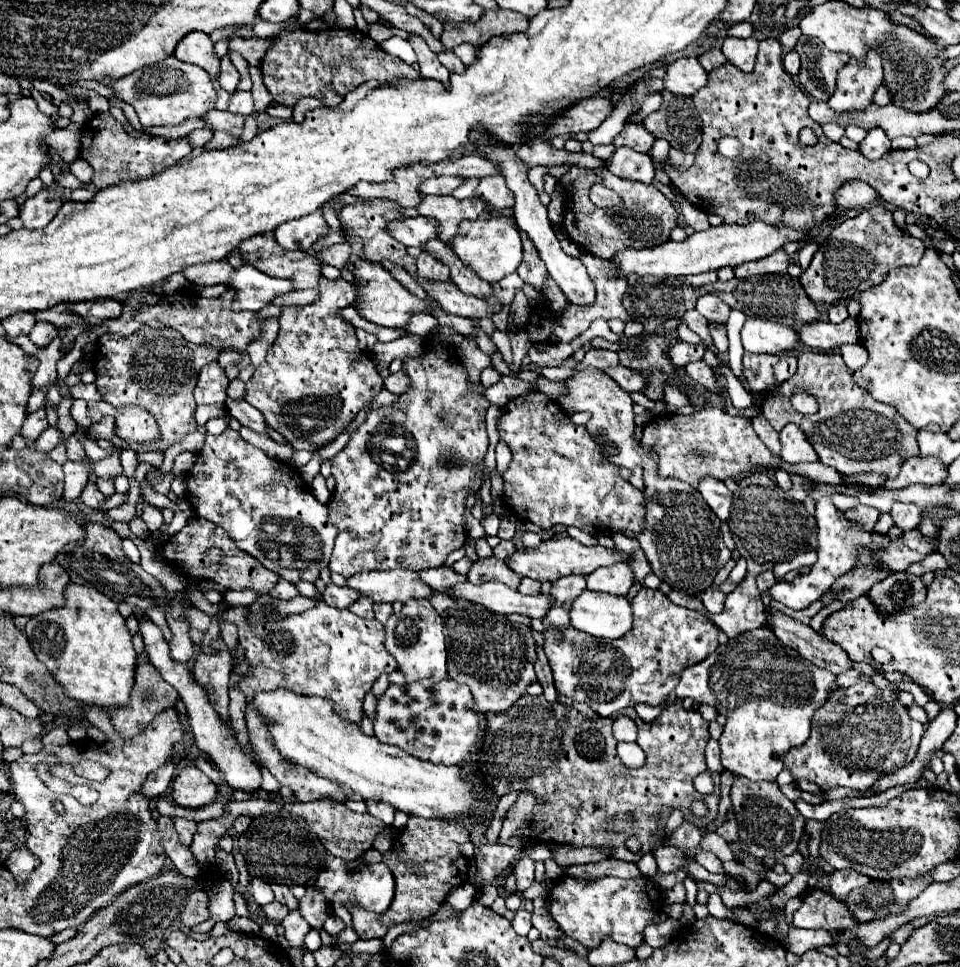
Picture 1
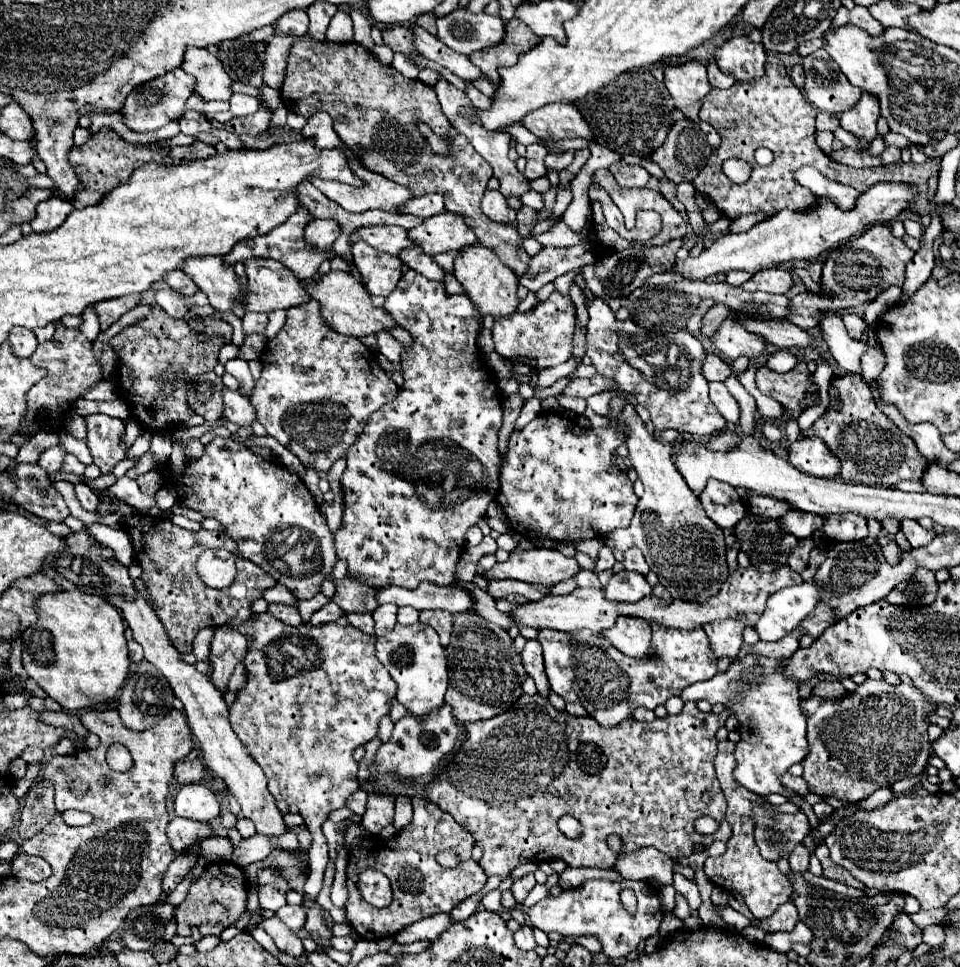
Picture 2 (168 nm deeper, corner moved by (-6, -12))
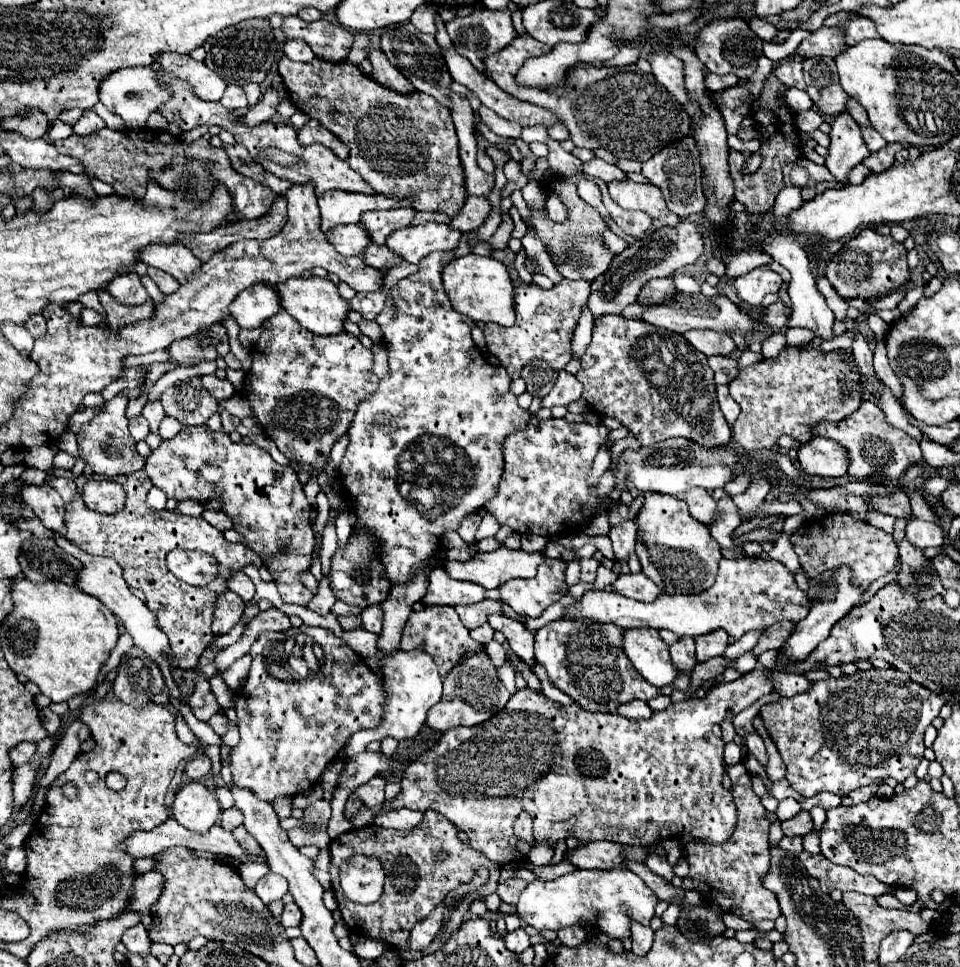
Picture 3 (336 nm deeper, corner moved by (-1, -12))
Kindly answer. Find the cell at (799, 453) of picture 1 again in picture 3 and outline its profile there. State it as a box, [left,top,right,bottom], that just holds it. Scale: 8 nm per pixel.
[798,437,848,477]

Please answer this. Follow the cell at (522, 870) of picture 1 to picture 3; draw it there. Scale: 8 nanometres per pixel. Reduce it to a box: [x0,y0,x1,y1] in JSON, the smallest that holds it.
[496,877,528,905]

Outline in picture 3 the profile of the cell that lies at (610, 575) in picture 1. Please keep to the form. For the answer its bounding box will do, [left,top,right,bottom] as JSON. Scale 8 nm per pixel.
[612,573,660,601]

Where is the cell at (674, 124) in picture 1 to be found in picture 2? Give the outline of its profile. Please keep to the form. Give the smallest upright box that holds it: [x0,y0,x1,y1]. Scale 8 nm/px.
[651,119,711,183]

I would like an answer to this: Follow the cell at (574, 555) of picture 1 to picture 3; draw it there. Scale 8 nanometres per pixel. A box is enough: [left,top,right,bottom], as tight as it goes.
[444,547,544,589]

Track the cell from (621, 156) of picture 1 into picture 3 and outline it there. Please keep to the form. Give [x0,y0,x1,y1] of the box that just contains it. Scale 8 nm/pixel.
[584,159,628,183]

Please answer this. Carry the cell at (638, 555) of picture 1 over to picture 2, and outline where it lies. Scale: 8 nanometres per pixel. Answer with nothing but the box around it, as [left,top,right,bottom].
[623,547,649,575]

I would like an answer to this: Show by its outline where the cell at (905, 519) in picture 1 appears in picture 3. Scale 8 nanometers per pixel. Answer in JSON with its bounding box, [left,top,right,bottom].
[906,519,944,549]

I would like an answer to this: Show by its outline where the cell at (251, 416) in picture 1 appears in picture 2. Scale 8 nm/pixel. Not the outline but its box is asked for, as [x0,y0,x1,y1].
[223,389,255,427]

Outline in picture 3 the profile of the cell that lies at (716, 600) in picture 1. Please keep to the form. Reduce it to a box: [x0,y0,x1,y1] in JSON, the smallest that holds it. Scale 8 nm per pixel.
[564,557,810,639]

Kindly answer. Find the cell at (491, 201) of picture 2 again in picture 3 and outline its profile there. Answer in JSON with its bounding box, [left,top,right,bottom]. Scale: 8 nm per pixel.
[450,197,492,233]

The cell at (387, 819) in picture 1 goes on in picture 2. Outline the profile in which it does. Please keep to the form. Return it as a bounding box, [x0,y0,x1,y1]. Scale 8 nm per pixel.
[363,791,393,835]

